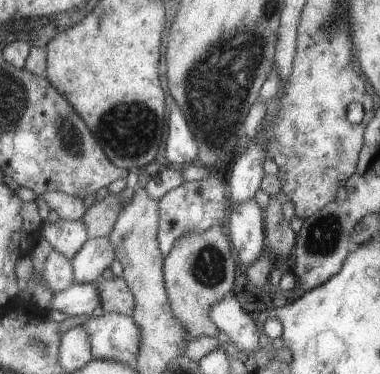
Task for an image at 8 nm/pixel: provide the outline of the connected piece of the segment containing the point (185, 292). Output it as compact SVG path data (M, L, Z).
M226 226L191 232L180 238L163 261L163 274L172 313L181 321L189 339L217 337L219 327L210 319L210 308L228 297L239 271Z

